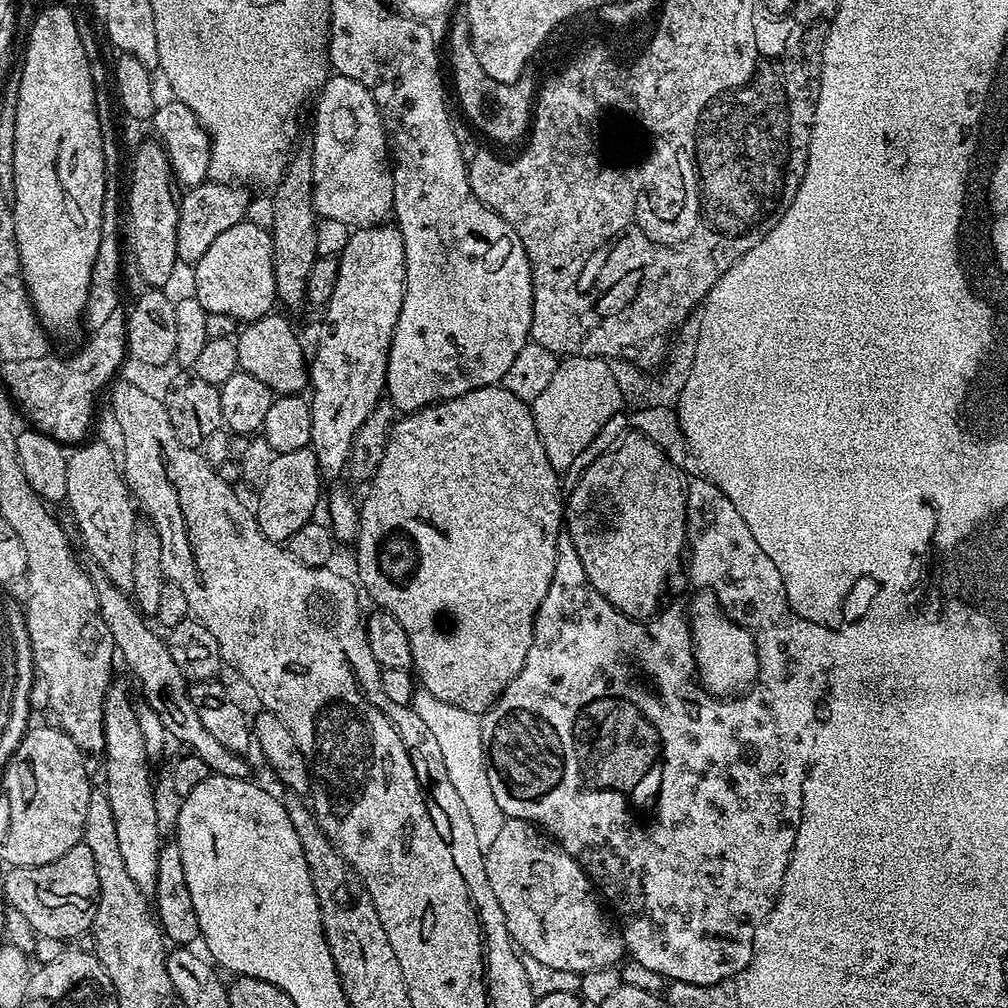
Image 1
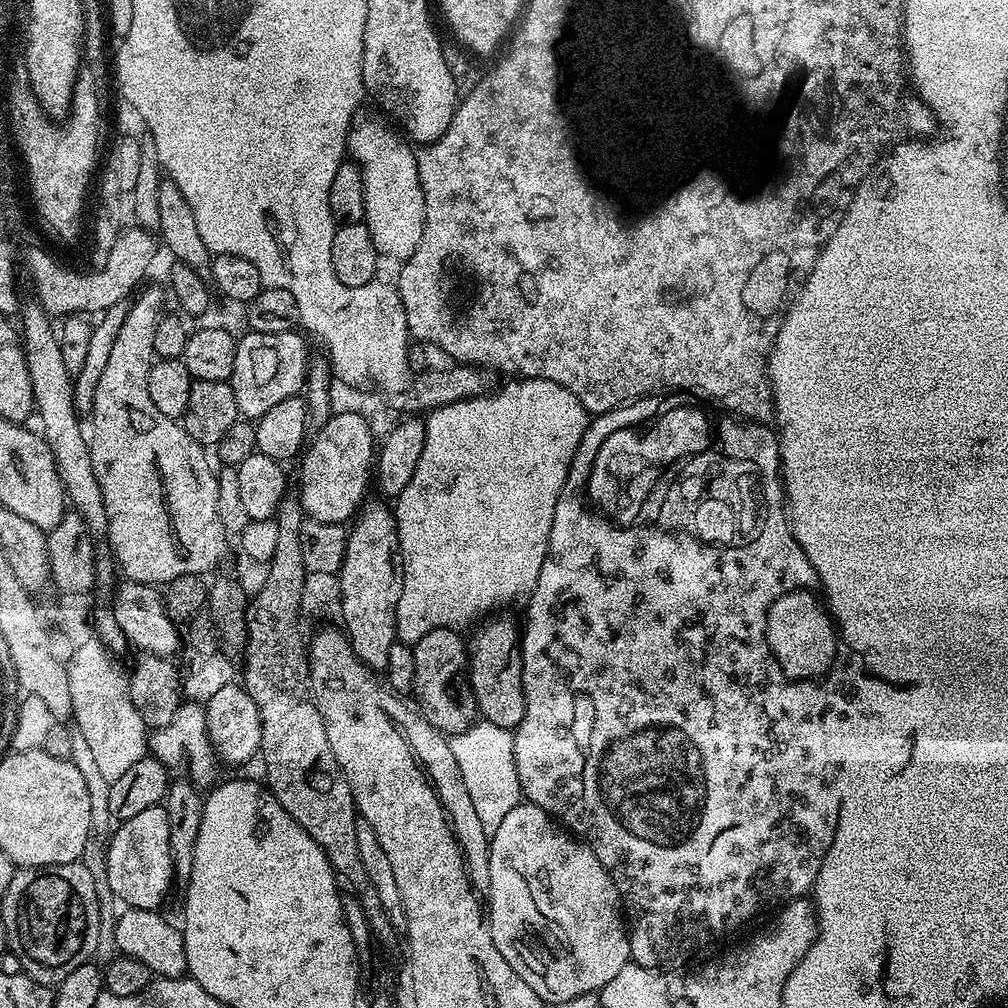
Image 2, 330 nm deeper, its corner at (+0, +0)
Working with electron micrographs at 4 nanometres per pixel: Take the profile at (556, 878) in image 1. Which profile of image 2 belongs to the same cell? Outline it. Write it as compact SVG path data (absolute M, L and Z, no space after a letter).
M527 802L516 804L514 810L510 810L510 814L506 814L505 820L499 824L498 830L490 838L487 888L486 915L488 925L492 927L494 946L498 946L498 954L502 954L502 958L506 958L506 962L510 962L514 974L518 974L518 978L522 978L522 982L526 982L526 986L530 986L530 990L534 990L534 994L538 994L538 998L542 998L545 1005L553 1006L566 999L576 998L578 995L590 994L591 992L599 993L600 989L606 986L606 982L610 982L610 978L618 975L618 970L622 970L622 966L630 963L632 951L628 941L626 920L622 915L620 895L610 878L610 874L604 869L602 862L598 862L596 852L591 846L561 827L557 821L549 816L546 810L542 810L536 804Z

